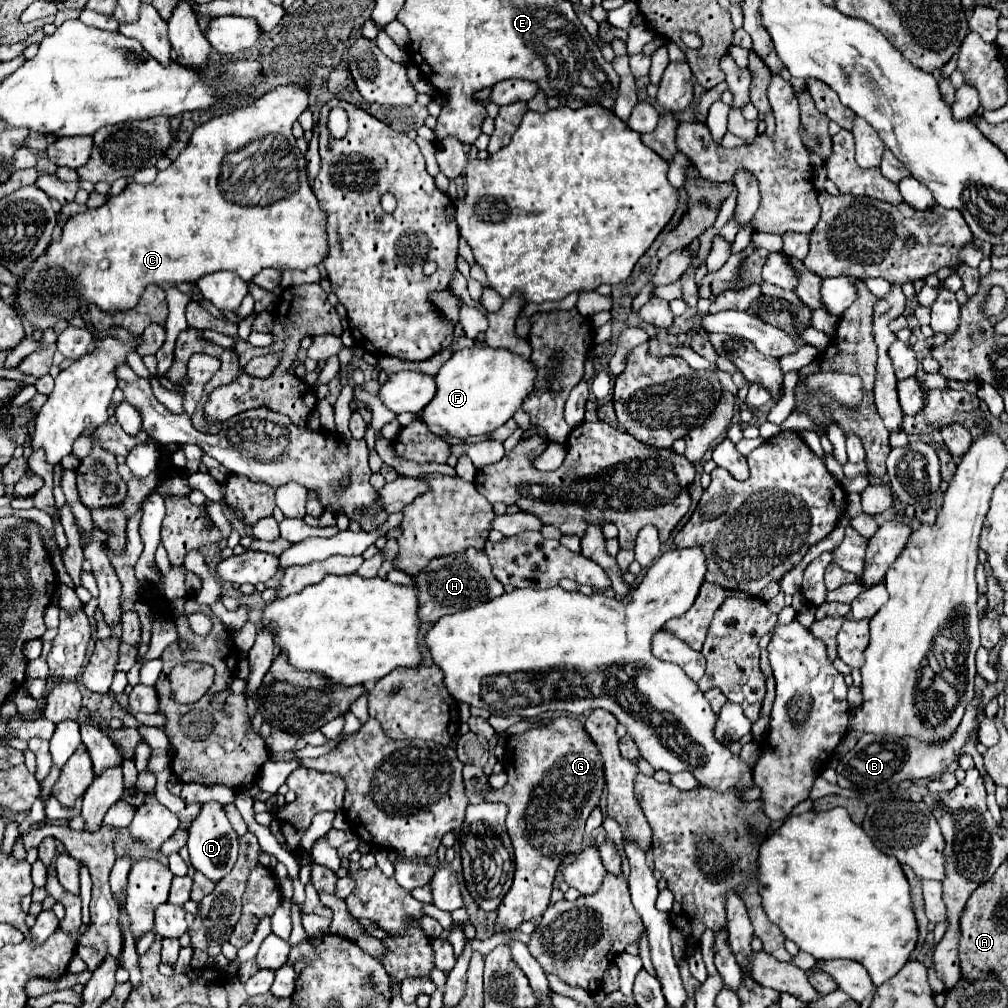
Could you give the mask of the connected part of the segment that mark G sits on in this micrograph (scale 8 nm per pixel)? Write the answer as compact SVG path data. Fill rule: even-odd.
M561 716L555 718L549 728L533 728L525 734L509 736L505 752L507 754L503 756L503 768L509 780L501 790L491 790L489 794L485 794L485 800L489 802L507 804L507 832L515 848L515 878L511 890L505 894L501 906L497 908L497 932L505 928L515 930L521 922L543 914L543 910L549 906L557 868L561 866L561 860L567 854L575 854L579 850L585 820L599 804L601 794L605 790L605 770L601 752L593 738L587 734L581 720Z

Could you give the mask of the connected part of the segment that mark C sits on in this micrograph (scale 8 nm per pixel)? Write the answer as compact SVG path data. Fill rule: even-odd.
M287 84L287 86L279 86L279 88L263 94L261 98L257 98L247 108L233 110L231 114L223 114L223 116L211 118L209 122L205 122L199 128L195 128L195 132L193 132L187 148L179 154L179 158L165 172L157 174L157 178L155 178L153 184L145 184L143 186L143 184L131 182L121 194L117 194L117 196L109 194L109 200L103 206L87 210L85 214L71 216L65 222L65 226L63 226L61 238L55 240L55 242L51 242L47 246L47 250L19 276L17 294L15 294L15 310L19 310L27 318L27 322L31 326L47 330L47 328L55 328L55 324L59 324L59 322L69 322L73 316L79 316L81 308L89 306L89 304L95 304L99 310L103 310L107 314L113 314L113 312L119 312L119 310L131 310L139 302L143 290L149 284L197 282L199 278L203 278L207 274L213 274L213 272L219 272L219 270L235 272L245 282L251 282L251 278L257 272L261 272L263 268L281 268L281 270L293 270L293 268L297 268L297 270L307 270L309 266L319 264L325 258L325 254L327 254L327 236L325 236L325 226L323 226L323 212L319 210L317 198L315 198L315 194L313 194L313 190L309 186L307 172L305 172L305 158L299 152L299 148L295 146L295 138L291 134L293 122L307 108L307 100L309 100L307 98L307 90L301 84ZM247 146L249 146L249 168L233 168L227 162L227 156L233 154L233 152L237 152L237 150L241 150L241 148L247 148Z

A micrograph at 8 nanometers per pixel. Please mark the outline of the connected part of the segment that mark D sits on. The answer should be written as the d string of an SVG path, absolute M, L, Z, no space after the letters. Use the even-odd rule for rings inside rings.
M205 802L201 804L201 812L197 814L197 818L191 822L189 826L189 856L191 856L191 864L195 870L203 872L209 880L219 882L225 874L231 872L235 860L237 860L237 848L239 848L239 840L235 830L231 828L227 814L223 810L221 804L217 802Z

